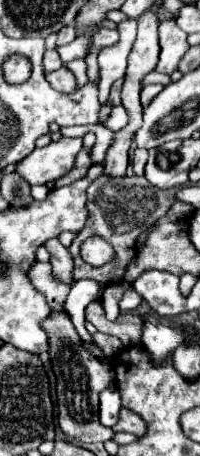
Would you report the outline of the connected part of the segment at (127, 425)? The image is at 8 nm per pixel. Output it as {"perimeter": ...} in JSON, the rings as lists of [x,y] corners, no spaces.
{"perimeter":[[[123,408],[123,410],[121,410],[121,420],[119,420],[117,426],[113,426],[113,430],[115,430],[115,432],[131,432],[131,434],[135,434],[137,438],[141,438],[141,436],[145,434],[147,426],[145,426],[145,422],[141,420],[141,416],[137,416],[135,412]]]}

